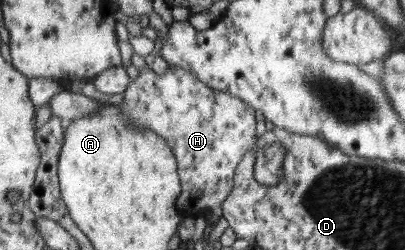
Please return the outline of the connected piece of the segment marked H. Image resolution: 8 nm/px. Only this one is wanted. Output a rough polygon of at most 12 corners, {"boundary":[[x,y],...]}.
{"boundary":[[168,65],[119,106],[170,143],[178,208],[204,215],[257,151],[256,110]]}

